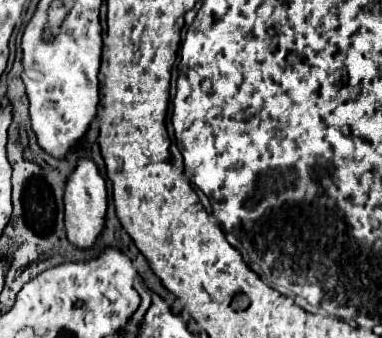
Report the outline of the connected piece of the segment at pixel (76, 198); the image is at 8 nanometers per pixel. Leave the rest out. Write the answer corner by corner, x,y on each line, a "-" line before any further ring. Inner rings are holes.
80,159
74,171
66,179
64,187
64,223
66,223
66,235
68,241
76,247
92,247
100,231
104,229
104,215
108,207
106,199
106,183
98,173
98,167
92,159

